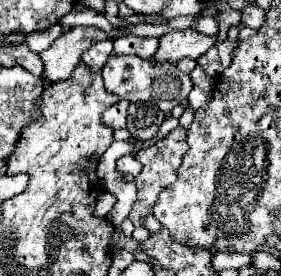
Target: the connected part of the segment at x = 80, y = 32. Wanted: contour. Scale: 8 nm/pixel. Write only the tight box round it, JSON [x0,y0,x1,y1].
[40,27,114,83]

